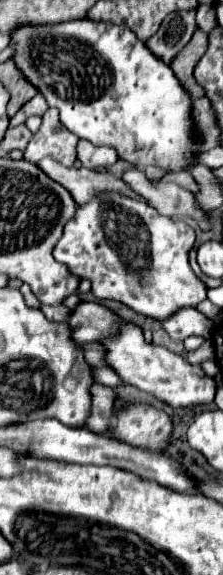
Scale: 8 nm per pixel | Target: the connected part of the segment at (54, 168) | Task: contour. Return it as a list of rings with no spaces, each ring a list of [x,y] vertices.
[[[43,157],[35,165],[39,169],[43,169],[43,173],[47,173],[47,177],[51,177],[59,185],[63,185],[79,205],[87,203],[95,193],[109,191],[109,189],[125,193],[125,195],[135,197],[135,199],[141,199],[121,179],[117,179],[105,171],[99,173],[99,171],[91,171],[91,169],[65,167],[65,165],[59,165],[53,157]]]

